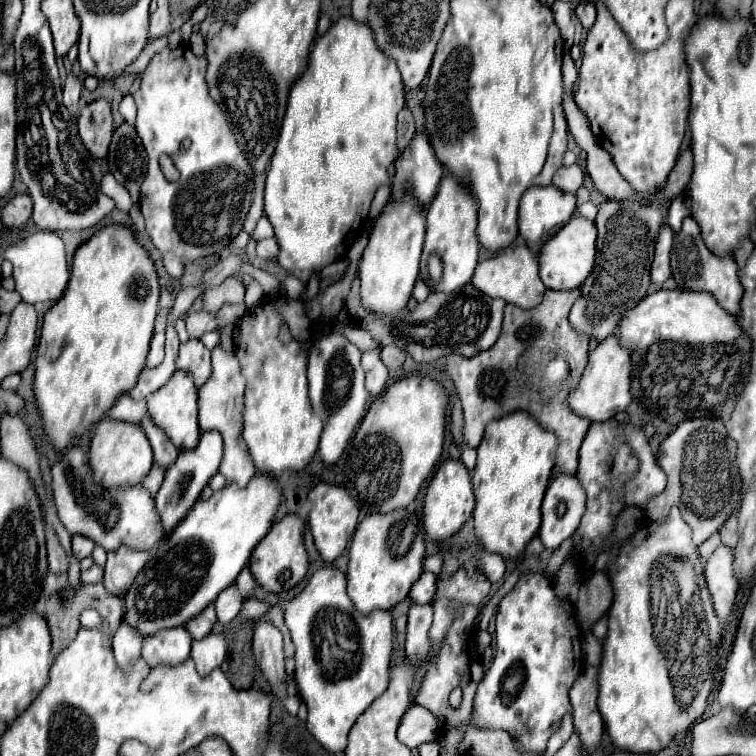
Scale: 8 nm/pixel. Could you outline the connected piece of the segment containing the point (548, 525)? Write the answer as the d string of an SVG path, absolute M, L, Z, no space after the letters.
M557 475L543 499L543 523L539 537L547 549L557 549L569 539L585 513L585 489L575 475Z

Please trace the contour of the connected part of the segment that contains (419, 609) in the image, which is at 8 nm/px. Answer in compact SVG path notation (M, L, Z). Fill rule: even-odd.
M413 603L409 609L409 623L407 623L407 643L405 643L407 659L421 661L421 659L429 657L429 653L431 653L431 639L429 639L431 623L433 623L433 607Z

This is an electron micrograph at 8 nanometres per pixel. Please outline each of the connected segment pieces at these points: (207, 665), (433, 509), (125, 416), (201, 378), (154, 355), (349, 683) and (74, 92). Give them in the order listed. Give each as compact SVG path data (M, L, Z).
M209 633L201 641L193 641L191 659L195 661L197 673L203 677L209 675L213 669L221 667L221 663L227 659L227 641L223 635Z
M445 459L437 473L433 475L427 491L425 491L425 503L423 503L423 527L425 533L433 539L433 541L445 541L451 535L455 535L463 523L471 517L475 509L475 495L473 495L473 485L471 485L471 477L469 471L465 469L465 465L457 459Z
M121 395L117 403L109 409L107 417L119 419L119 421L129 421L129 423L139 423L147 415L147 403L145 399L135 401L129 395Z
M189 339L181 343L175 365L177 369L193 373L195 385L201 387L201 383L205 383L211 373L211 349L207 349L201 339Z
M155 333L150 343L149 355L147 355L146 366L154 368L163 361L165 357L165 333Z
M325 565L317 569L307 587L283 601L285 623L291 631L291 639L295 643L295 683L299 695L309 707L307 729L313 737L329 751L337 753L347 747L347 735L357 717L371 705L371 701L381 695L389 685L389 667L393 655L393 617L389 611L373 611L369 615L357 613L353 601L347 595L345 573L335 569L333 565Z
M69 75L65 85L63 85L63 103L69 109L71 115L77 115L79 111L79 97L81 97L81 81L75 75Z

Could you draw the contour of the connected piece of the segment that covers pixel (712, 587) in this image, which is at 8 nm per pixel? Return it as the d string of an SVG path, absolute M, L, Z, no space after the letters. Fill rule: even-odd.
M719 545L711 553L711 557L705 563L705 577L717 617L721 623L727 623L739 587L733 571L733 553L727 545Z

